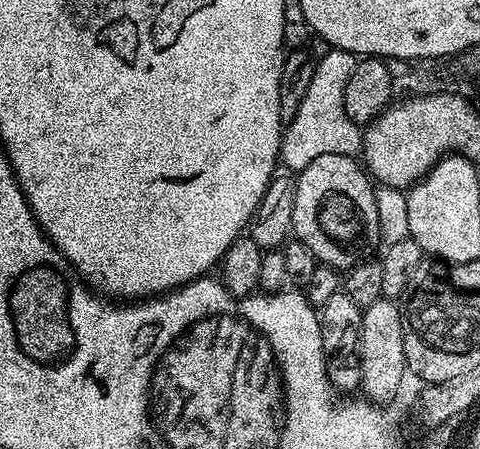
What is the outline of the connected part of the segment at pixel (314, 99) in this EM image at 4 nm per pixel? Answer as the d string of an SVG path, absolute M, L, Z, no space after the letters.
M328 47L326 51L323 57L315 60L309 90L305 90L305 98L301 98L297 114L292 120L286 121L283 138L279 141L279 159L282 167L287 167L284 169L295 174L302 172L305 166L309 166L313 158L321 158L321 154L358 157L363 151L363 133L360 125L354 124L349 118L345 99L347 83L357 58L352 52L340 48Z

